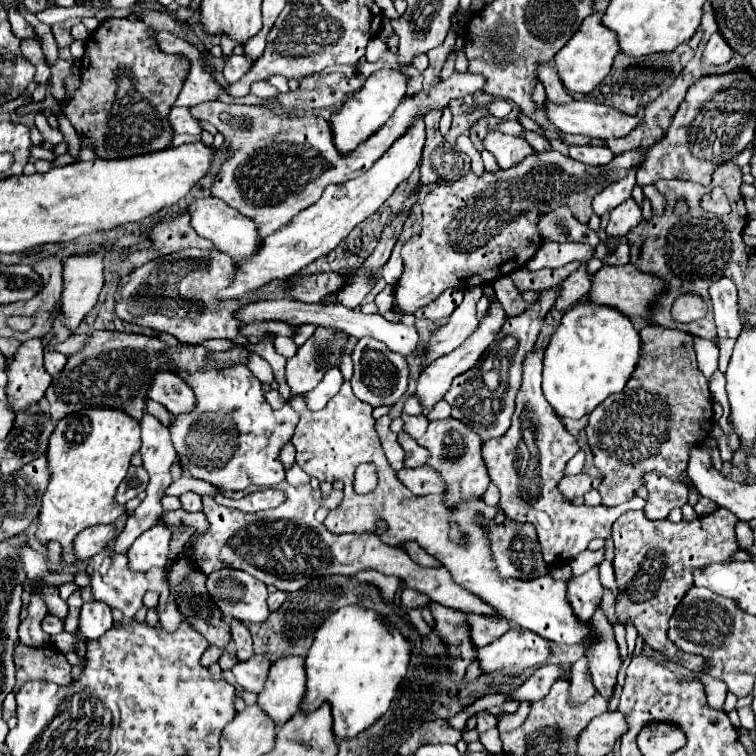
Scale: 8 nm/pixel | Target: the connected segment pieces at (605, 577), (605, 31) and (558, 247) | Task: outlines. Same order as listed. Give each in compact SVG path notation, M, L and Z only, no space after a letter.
M604 560L600 564L600 582L610 588L614 594L618 594L618 588L616 588L616 582L614 582L614 568L612 568L612 562L610 560Z
M594 12L592 16L588 16L582 22L580 30L570 38L570 42L554 56L554 62L556 62L556 70L558 70L560 80L564 82L564 86L570 92L588 94L606 78L618 52L620 52L618 36L602 24L602 12Z
M542 242L536 254L526 262L528 270L542 268L560 268L568 262L588 262L594 258L594 248L588 244L558 244L558 242Z

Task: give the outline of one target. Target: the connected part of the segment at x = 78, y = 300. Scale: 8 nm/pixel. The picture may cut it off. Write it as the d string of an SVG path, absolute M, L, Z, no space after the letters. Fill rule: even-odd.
M94 252L86 256L70 256L64 262L64 294L62 294L62 326L74 334L80 328L80 322L84 316L94 308L98 302L100 288L104 286L104 264L102 264L104 252Z

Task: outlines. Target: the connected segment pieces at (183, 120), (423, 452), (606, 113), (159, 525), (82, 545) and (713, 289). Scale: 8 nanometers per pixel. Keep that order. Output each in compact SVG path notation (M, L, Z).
M172 108L172 112L168 114L168 120L174 134L200 134L202 132L198 120L192 118L188 108Z
M400 434L400 444L406 450L406 468L416 468L416 466L424 466L430 458L430 452L426 448L420 448L418 442L414 438L410 438L408 434Z
M574 100L566 106L546 104L548 118L562 130L570 134L584 134L590 138L610 140L610 138L624 138L642 124L642 116L624 114L612 106L590 102L590 100Z
M158 520L152 528L142 532L128 550L130 568L136 572L146 572L154 566L166 566L168 546L172 540L172 530L168 524Z
M90 526L90 528L84 528L82 532L78 532L78 536L72 542L76 558L78 560L88 560L90 556L94 556L102 548L106 548L110 538L112 538L112 528L110 526Z
M720 278L710 286L712 308L716 316L718 336L734 338L738 336L740 316L738 316L738 292L730 278Z

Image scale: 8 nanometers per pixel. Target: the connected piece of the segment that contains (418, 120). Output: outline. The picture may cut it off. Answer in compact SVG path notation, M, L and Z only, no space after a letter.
M416 116L410 128L384 152L384 156L370 170L366 170L362 176L350 182L330 184L316 204L308 206L298 216L294 216L294 220L290 220L290 224L286 224L286 228L280 228L274 236L264 238L264 246L260 248L258 256L254 256L254 260L246 264L238 264L240 270L234 284L226 288L226 292L220 292L218 296L222 298L238 296L248 290L260 288L274 278L288 278L298 270L306 268L316 258L334 250L338 242L346 238L356 224L366 220L388 200L388 196L396 190L398 184L408 180L412 170L420 164L424 142L426 142L424 116Z

